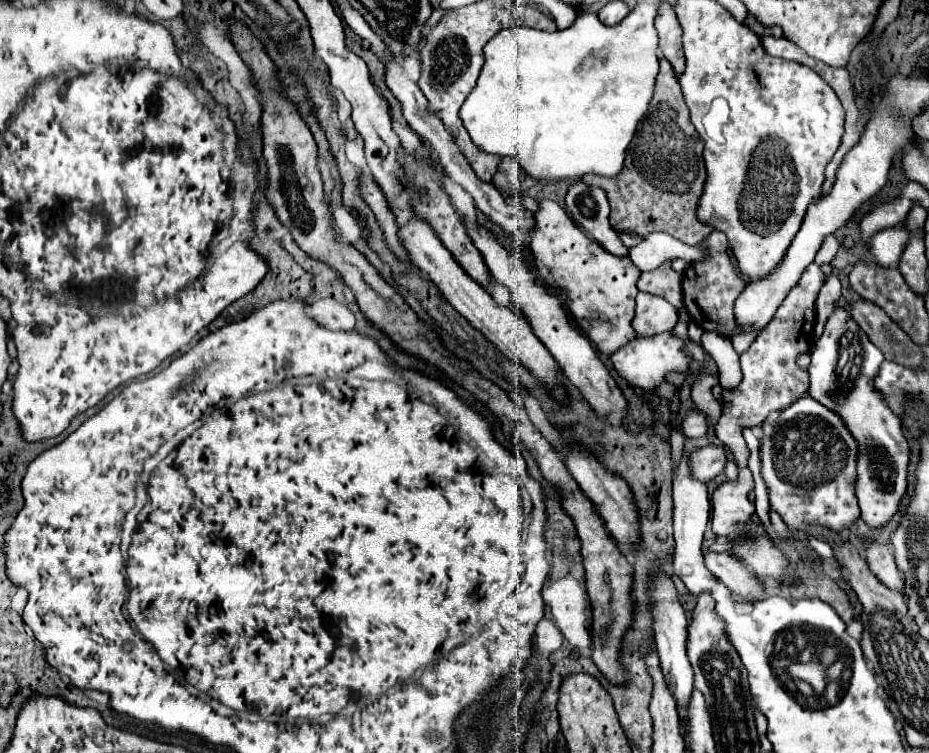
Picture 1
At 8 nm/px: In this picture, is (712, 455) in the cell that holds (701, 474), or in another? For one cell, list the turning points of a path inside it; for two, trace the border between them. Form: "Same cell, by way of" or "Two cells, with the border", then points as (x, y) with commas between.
Same cell, by way of (704, 464)

